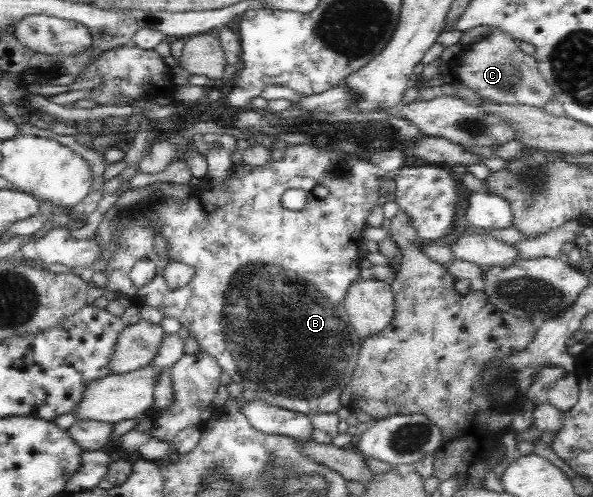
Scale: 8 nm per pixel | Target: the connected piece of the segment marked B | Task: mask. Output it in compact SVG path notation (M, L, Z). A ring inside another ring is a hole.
M307 142L301 144L289 145L287 144L284 150L283 159L281 161L274 161L270 159L267 164L261 167L254 167L245 161L241 163L231 164L231 171L225 177L225 181L221 185L216 185L213 181L208 181L207 176L199 178L199 187L194 189L189 197L185 199L175 199L173 197L161 197L159 203L157 200L151 198L148 202L143 202L140 208L135 207L131 211L121 210L117 215L109 217L113 231L119 232L117 243L115 243L114 250L109 253L109 259L105 257L105 247L100 241L100 236L95 232L89 239L75 239L70 235L68 228L57 225L56 228L48 229L43 238L37 241L28 242L25 247L21 248L19 253L28 260L41 264L51 269L74 269L75 272L91 267L95 263L103 263L103 269L100 270L103 275L106 275L106 291L109 293L121 294L131 300L132 306L137 306L139 309L144 306L153 307L164 317L172 317L187 329L190 337L197 341L199 352L206 352L214 356L219 367L222 368L222 373L227 373L231 379L243 388L249 388L257 393L257 397L265 400L269 405L274 405L283 409L288 409L300 414L305 414L309 418L317 413L334 413L336 409L341 407L340 397L347 390L347 385L354 374L354 367L358 358L358 353L362 344L361 338L357 335L349 316L343 306L343 299L345 299L347 288L351 282L359 275L359 246L363 240L363 233L367 227L367 217L371 214L373 207L377 206L379 197L384 191L384 187L380 183L380 177L383 174L382 170L371 163L362 159L361 156L355 156L351 152L343 152L343 150L327 150L327 148L319 148L315 144L307 145ZM316 187L324 187L327 189L325 198L318 198L314 194ZM289 189L303 189L307 193L307 204L302 211L291 212L281 204L281 195ZM157 234L167 238L170 242L170 252L167 259L157 257L153 252L153 241ZM148 259L155 264L155 277L151 283L147 283L141 288L133 284L130 278L131 269L137 261ZM169 263L184 263L193 269L193 275L189 282L184 287L171 289L163 271L167 269Z

